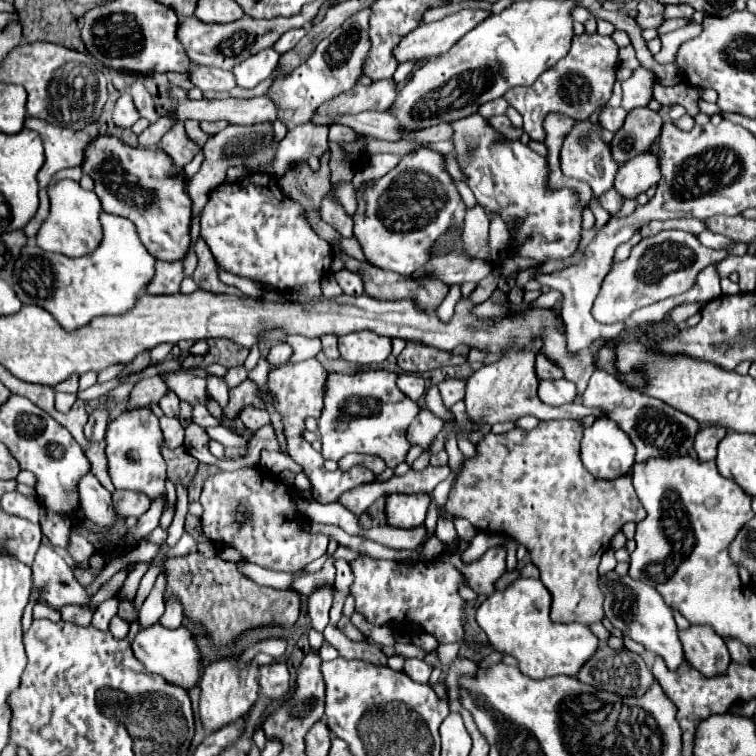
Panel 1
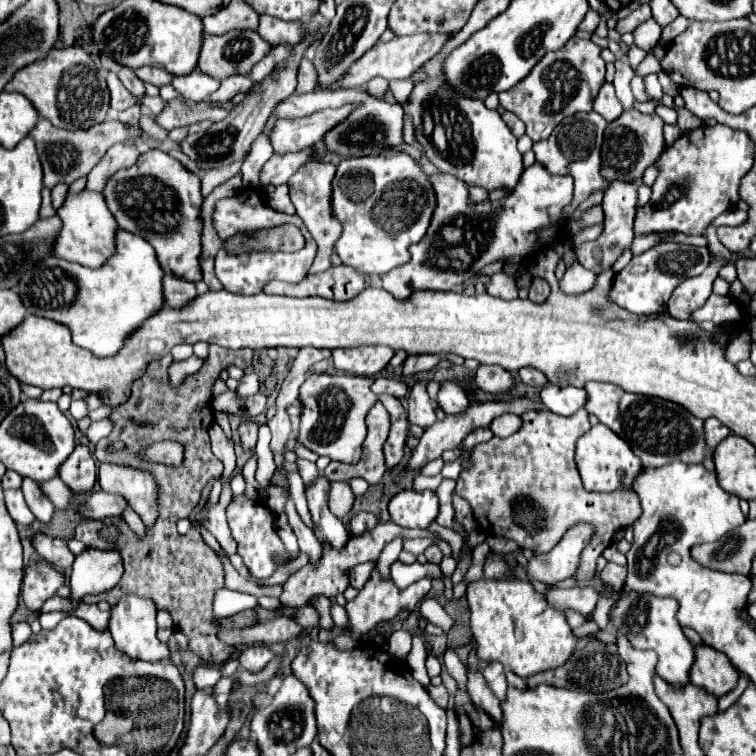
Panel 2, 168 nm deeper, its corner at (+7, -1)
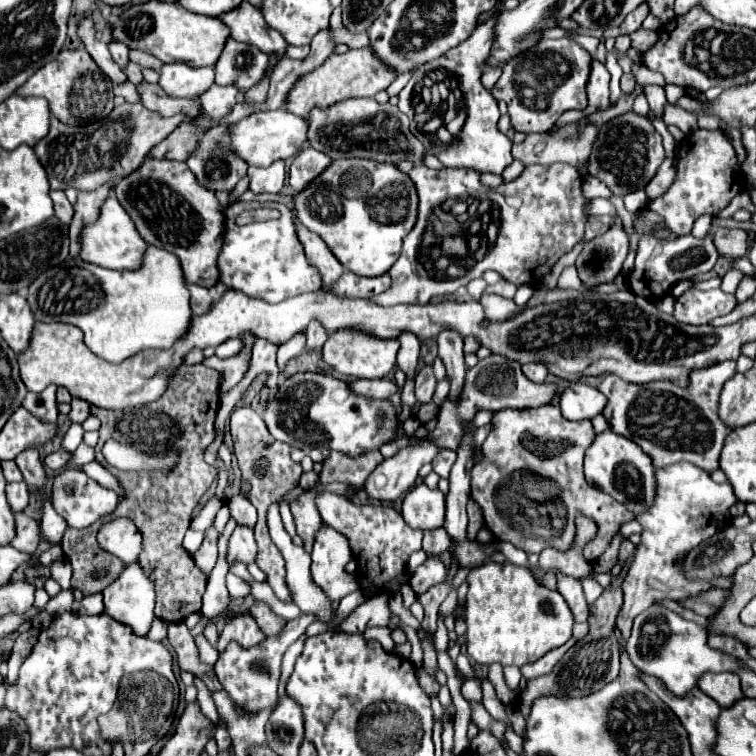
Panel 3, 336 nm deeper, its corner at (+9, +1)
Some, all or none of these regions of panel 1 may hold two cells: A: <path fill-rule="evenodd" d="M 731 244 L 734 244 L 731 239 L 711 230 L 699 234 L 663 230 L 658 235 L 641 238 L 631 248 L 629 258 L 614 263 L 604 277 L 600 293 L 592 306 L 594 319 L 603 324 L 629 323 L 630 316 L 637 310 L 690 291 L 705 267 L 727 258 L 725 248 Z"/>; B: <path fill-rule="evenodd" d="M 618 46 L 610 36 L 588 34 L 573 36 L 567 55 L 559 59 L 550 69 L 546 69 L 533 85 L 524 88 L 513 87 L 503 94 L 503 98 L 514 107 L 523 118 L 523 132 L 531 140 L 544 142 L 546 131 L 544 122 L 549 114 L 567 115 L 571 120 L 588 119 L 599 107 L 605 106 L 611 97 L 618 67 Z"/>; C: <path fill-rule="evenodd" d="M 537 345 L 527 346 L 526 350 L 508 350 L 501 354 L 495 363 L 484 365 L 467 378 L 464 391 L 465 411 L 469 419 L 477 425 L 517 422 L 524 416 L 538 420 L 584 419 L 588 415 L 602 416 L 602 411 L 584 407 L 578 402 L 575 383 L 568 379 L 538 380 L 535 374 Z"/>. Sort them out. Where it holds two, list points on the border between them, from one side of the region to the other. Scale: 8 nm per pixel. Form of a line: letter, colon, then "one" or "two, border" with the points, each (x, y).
A: two, border (696, 234), (696, 238), (706, 246), (724, 249)
B: one
C: two, border (538, 380), (538, 396), (548, 405), (558, 406), (576, 401)

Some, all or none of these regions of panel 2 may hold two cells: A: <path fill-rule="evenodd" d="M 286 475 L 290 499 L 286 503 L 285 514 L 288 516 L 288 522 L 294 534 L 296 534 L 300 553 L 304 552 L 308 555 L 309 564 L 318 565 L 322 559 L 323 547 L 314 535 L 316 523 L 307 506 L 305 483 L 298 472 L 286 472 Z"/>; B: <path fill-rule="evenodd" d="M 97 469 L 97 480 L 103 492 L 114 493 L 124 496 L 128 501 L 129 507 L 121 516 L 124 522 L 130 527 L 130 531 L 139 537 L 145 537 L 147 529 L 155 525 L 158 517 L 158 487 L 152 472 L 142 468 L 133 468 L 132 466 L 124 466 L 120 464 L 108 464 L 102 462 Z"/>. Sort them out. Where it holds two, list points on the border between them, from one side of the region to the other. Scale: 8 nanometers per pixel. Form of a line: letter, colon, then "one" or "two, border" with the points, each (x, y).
A: two, border (290, 497), (299, 517), (313, 531)
B: two, border (129, 507), (140, 518), (146, 529)

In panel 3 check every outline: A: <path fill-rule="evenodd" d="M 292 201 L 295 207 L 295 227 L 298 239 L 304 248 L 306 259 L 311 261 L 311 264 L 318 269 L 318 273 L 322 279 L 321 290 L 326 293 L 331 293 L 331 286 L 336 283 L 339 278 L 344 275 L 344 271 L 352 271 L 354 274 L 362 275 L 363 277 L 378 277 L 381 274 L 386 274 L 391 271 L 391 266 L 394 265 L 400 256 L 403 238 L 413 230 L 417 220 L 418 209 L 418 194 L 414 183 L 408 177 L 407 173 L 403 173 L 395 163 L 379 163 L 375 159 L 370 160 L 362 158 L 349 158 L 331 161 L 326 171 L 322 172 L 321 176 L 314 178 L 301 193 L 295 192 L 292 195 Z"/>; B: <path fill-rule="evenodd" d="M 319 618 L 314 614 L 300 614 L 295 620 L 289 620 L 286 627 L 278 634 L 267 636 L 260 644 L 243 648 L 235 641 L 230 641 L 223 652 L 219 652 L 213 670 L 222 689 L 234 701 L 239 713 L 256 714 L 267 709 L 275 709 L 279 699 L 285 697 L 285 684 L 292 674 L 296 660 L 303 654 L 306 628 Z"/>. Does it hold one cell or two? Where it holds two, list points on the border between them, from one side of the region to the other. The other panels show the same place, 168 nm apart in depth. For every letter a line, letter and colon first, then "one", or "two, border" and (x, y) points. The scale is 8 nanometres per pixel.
A: two, border (296, 222), (299, 222), (309, 231), (315, 233), (345, 270)
B: two, border (305, 633), (286, 650), (281, 659), (280, 679), (278, 682), (278, 695), (280, 697)

